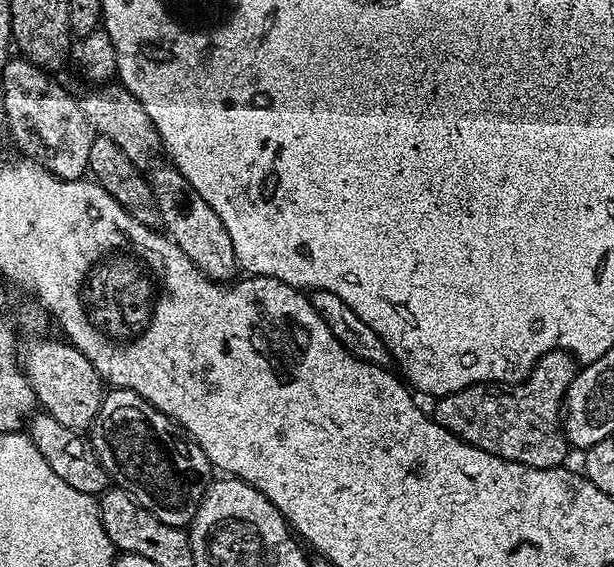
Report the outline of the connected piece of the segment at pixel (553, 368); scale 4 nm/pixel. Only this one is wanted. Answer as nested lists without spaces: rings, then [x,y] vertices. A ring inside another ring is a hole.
[[[548,352],[533,367],[527,379],[519,384],[472,384],[449,396],[440,397],[431,408],[431,415],[451,434],[455,434],[465,444],[473,444],[487,454],[495,454],[504,460],[519,462],[528,468],[555,468],[566,463],[565,455],[571,452],[571,445],[563,432],[563,405],[571,382],[577,376],[579,364],[572,355],[563,352]]]

